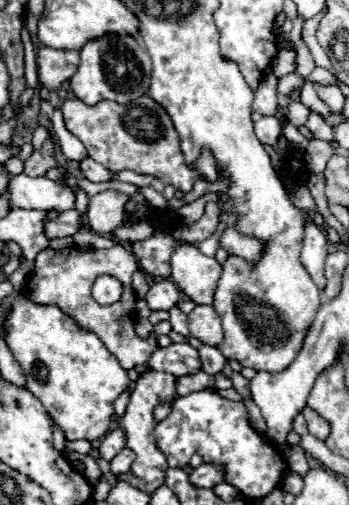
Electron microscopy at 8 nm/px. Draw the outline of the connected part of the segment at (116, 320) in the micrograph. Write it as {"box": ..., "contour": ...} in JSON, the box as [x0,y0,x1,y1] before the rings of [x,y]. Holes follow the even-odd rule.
{"box":[25,244,159,370],"contour":[[[115,244],[107,250],[95,248],[77,248],[71,246],[67,250],[53,250],[45,248],[35,258],[35,268],[29,274],[29,282],[25,284],[27,296],[37,304],[57,304],[67,316],[71,316],[81,328],[95,332],[105,348],[115,354],[119,364],[125,370],[135,366],[145,366],[147,358],[159,347],[158,335],[151,333],[147,338],[139,338],[133,330],[133,316],[135,316],[135,292],[131,288],[131,276],[139,268],[133,252],[121,244]],[[101,274],[109,274],[123,284],[123,294],[115,304],[99,306],[91,298],[93,280]]]}

